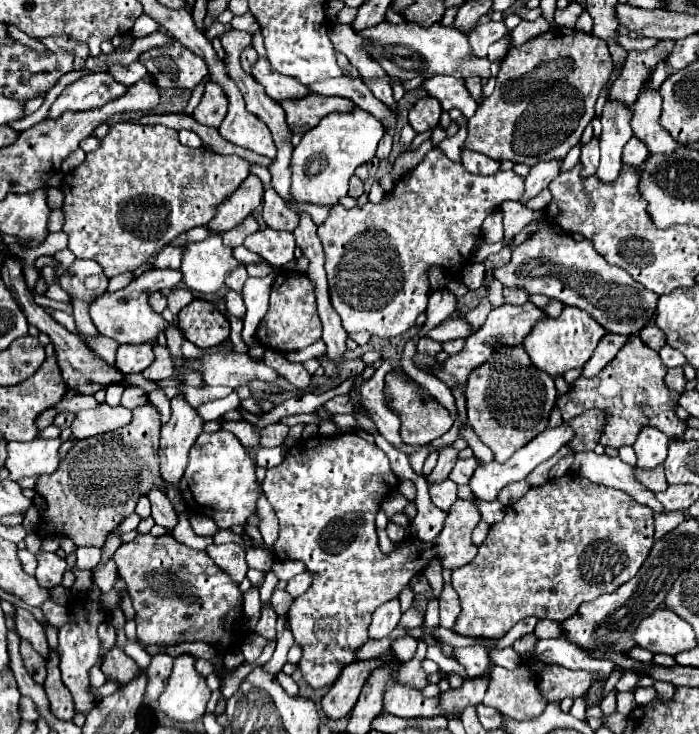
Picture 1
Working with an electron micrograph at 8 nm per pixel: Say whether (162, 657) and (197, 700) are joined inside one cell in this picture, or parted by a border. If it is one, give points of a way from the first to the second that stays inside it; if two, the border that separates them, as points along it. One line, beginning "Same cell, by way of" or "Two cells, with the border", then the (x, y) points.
Two cells, with the border (156, 703), (159, 699), (159, 696), (163, 693), (163, 690), (165, 690), (165, 686), (167, 686), (169, 676), (171, 675), (174, 666), (174, 659)

